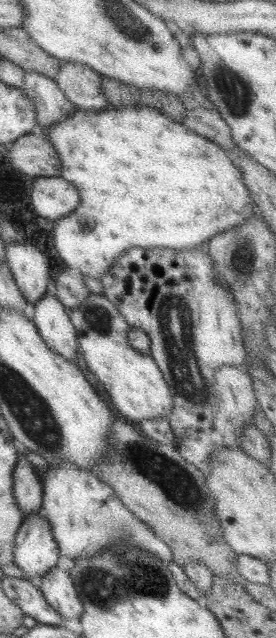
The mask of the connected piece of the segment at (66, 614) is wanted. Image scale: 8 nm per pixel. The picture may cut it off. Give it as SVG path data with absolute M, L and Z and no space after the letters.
M55 566L40 577L40 592L45 601L65 620L79 618L83 604L78 598L75 584L69 572Z

